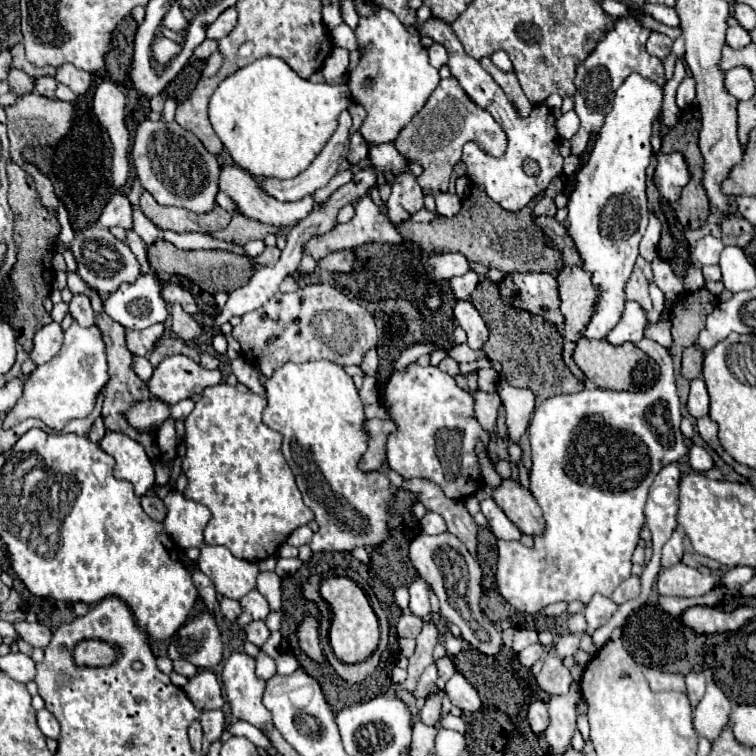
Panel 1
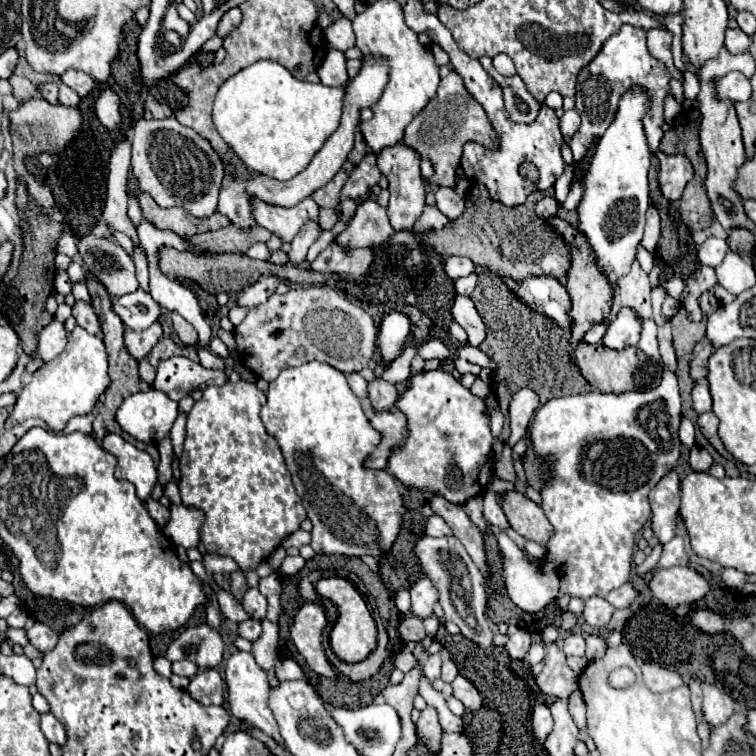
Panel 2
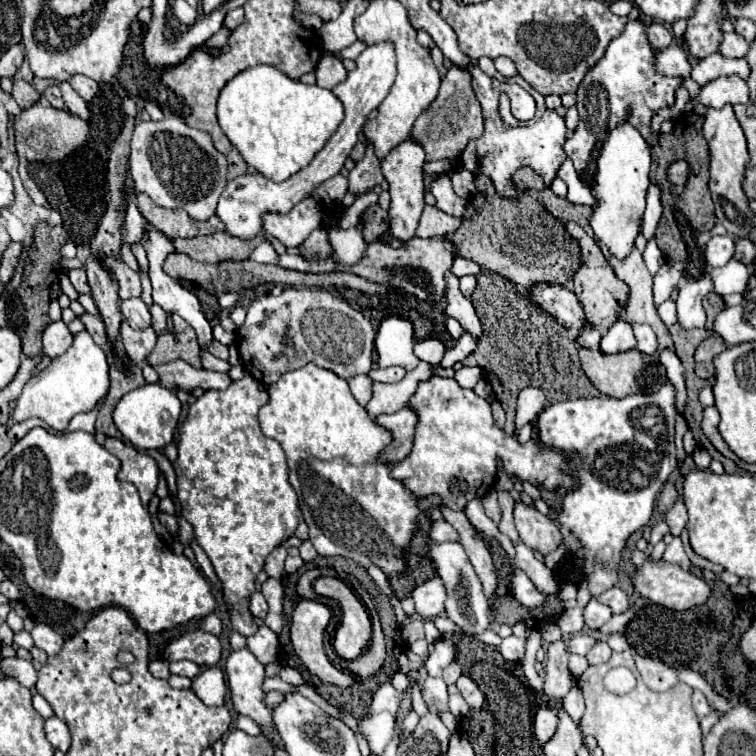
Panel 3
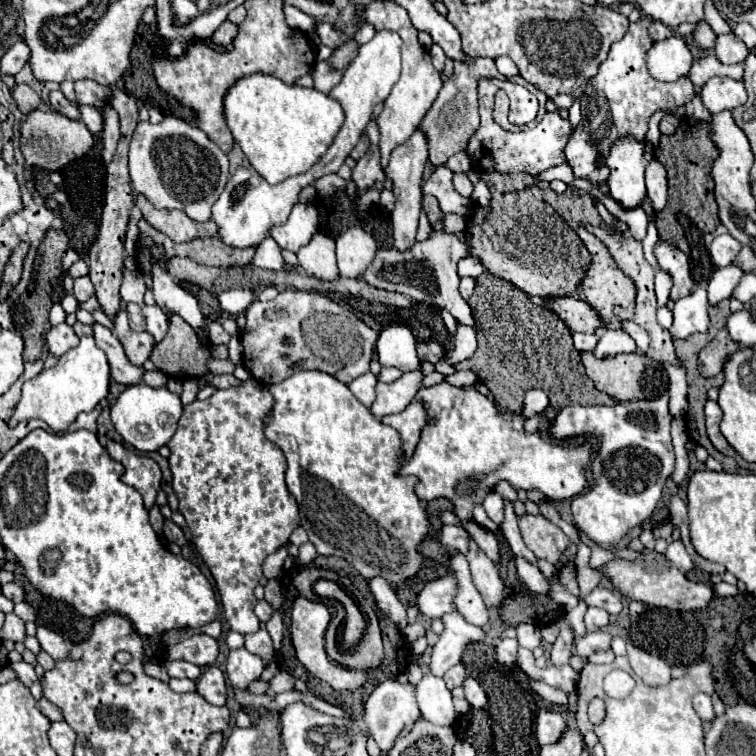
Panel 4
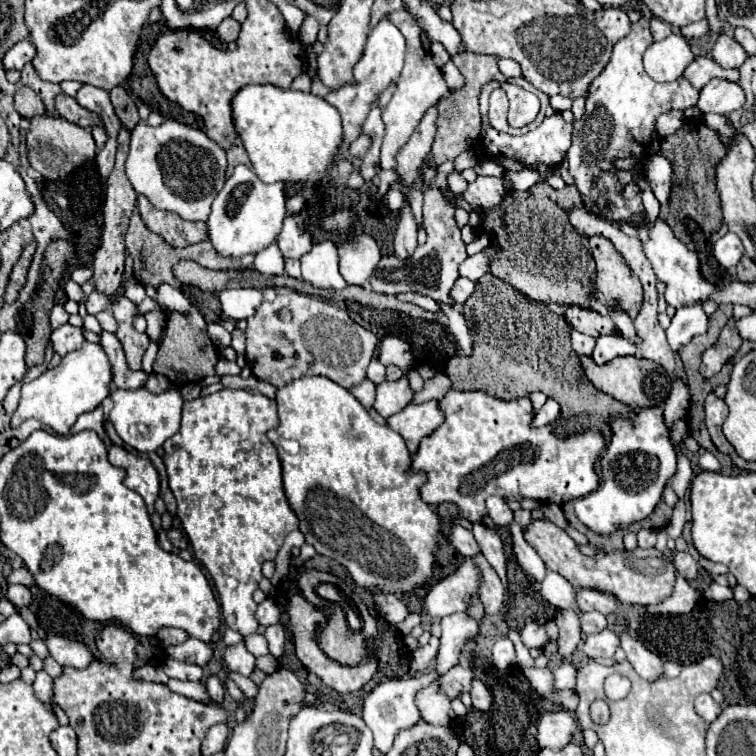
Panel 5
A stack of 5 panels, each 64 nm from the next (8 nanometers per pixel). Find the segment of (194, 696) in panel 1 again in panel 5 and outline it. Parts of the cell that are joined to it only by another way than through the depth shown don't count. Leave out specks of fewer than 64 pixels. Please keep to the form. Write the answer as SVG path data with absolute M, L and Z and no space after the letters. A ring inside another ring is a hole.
M213 675L205 679L204 684L209 696L217 703L222 704L226 691L223 681Z

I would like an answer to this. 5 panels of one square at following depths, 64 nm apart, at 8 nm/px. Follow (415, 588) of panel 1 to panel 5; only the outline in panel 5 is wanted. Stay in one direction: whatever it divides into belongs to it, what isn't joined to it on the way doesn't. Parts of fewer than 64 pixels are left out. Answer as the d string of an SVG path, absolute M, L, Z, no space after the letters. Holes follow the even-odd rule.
M466 558L462 562L462 566L458 568L458 572L454 572L452 576L440 580L436 586L432 586L426 594L426 600L424 600L424 608L430 616L438 616L438 618L444 618L448 614L454 614L454 612L462 612L466 608L472 606L472 598L474 596L480 596L478 592L480 588L480 572L476 572L476 564L472 558Z

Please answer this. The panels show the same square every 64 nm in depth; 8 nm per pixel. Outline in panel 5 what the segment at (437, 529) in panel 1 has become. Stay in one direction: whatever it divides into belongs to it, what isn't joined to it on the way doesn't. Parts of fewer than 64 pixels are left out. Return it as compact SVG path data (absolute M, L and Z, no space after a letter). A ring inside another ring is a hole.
M454 526L452 534L450 534L450 542L454 544L454 548L462 554L462 556L476 556L476 552L480 552L478 542L474 540L472 532L462 528L462 526Z

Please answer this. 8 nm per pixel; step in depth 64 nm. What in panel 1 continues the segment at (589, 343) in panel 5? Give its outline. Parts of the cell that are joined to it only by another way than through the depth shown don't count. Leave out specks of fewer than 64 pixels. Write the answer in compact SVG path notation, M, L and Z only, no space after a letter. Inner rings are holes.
M630 74L618 88L614 108L606 116L586 166L578 170L576 186L568 198L568 232L584 260L584 270L592 272L592 282L602 290L596 314L584 332L586 338L606 338L624 310L624 284L632 274L638 244L648 224L646 168L652 158L652 122L660 110L662 88L640 74Z

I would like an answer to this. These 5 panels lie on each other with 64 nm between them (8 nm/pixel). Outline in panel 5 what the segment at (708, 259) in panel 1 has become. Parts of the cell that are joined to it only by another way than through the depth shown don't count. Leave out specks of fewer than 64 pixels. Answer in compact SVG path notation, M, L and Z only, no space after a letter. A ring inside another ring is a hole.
M728 232L718 242L714 242L714 256L722 268L734 268L744 256L742 240L734 232Z

